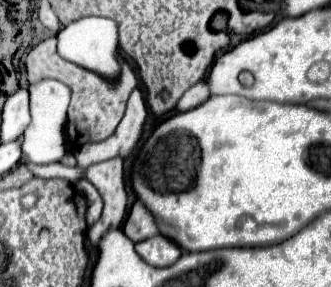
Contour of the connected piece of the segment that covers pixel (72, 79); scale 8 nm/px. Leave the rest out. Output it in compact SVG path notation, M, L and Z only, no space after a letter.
M54 35L44 39L40 45L36 45L28 53L26 71L28 71L30 83L52 77L52 79L58 79L64 85L68 85L72 91L72 101L70 101L70 109L68 109L68 125L66 125L66 135L68 135L68 141L72 147L82 147L86 143L104 141L116 131L116 127L124 115L130 93L136 87L140 87L140 77L134 71L134 67L122 57L118 57L118 63L120 63L120 73L116 79L106 79L106 77L102 77L90 69L78 67L78 65L74 65L74 63L70 63L58 55Z

